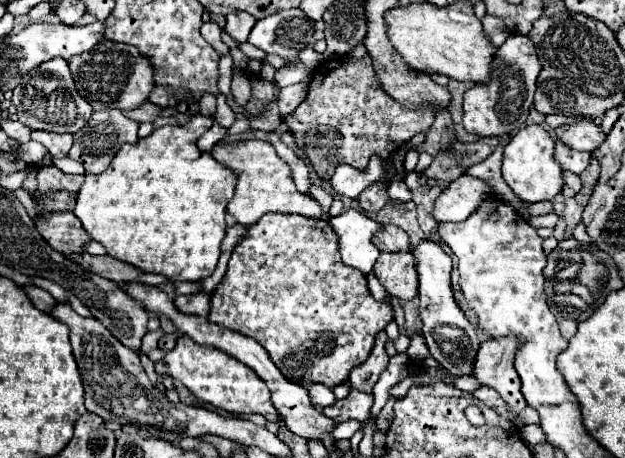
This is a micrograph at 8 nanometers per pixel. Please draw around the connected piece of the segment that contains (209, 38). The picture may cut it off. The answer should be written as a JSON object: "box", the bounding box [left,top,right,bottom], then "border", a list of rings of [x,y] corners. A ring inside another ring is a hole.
{"box":[200,22,230,56],"border":[[[204,22],[202,24],[202,28],[200,28],[200,32],[202,32],[202,36],[204,36],[204,40],[220,54],[220,56],[224,56],[224,54],[228,54],[230,52],[230,48],[222,42],[222,38],[220,38],[220,26],[216,24],[216,22]]]}

